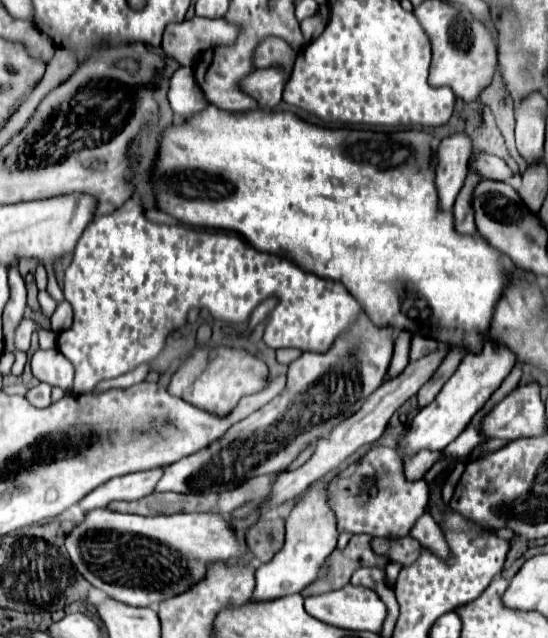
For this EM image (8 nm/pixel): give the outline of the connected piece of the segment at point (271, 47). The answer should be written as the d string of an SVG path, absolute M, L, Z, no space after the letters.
M272 37L272 39L264 39L258 45L256 55L254 55L254 65L258 69L284 67L284 71L290 73L292 65L294 65L294 59L296 59L296 53L284 39Z

